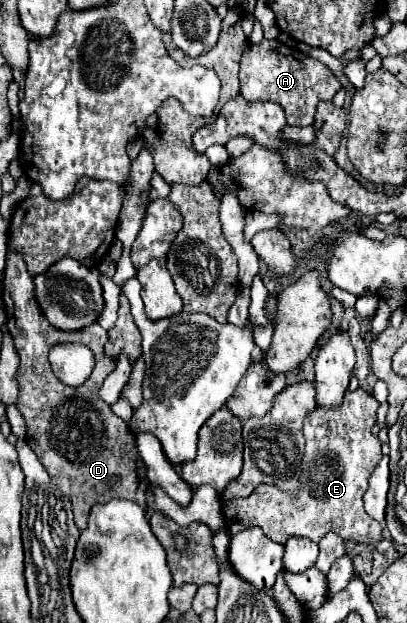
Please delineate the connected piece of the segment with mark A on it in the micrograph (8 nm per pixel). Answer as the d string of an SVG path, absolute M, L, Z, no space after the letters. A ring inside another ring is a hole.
M261 40L259 44L249 44L241 58L239 70L241 96L249 102L273 100L281 104L289 126L311 126L315 120L315 110L321 100L333 100L333 96L343 88L335 74L321 64L317 58L303 54L301 50L289 48L279 40Z

